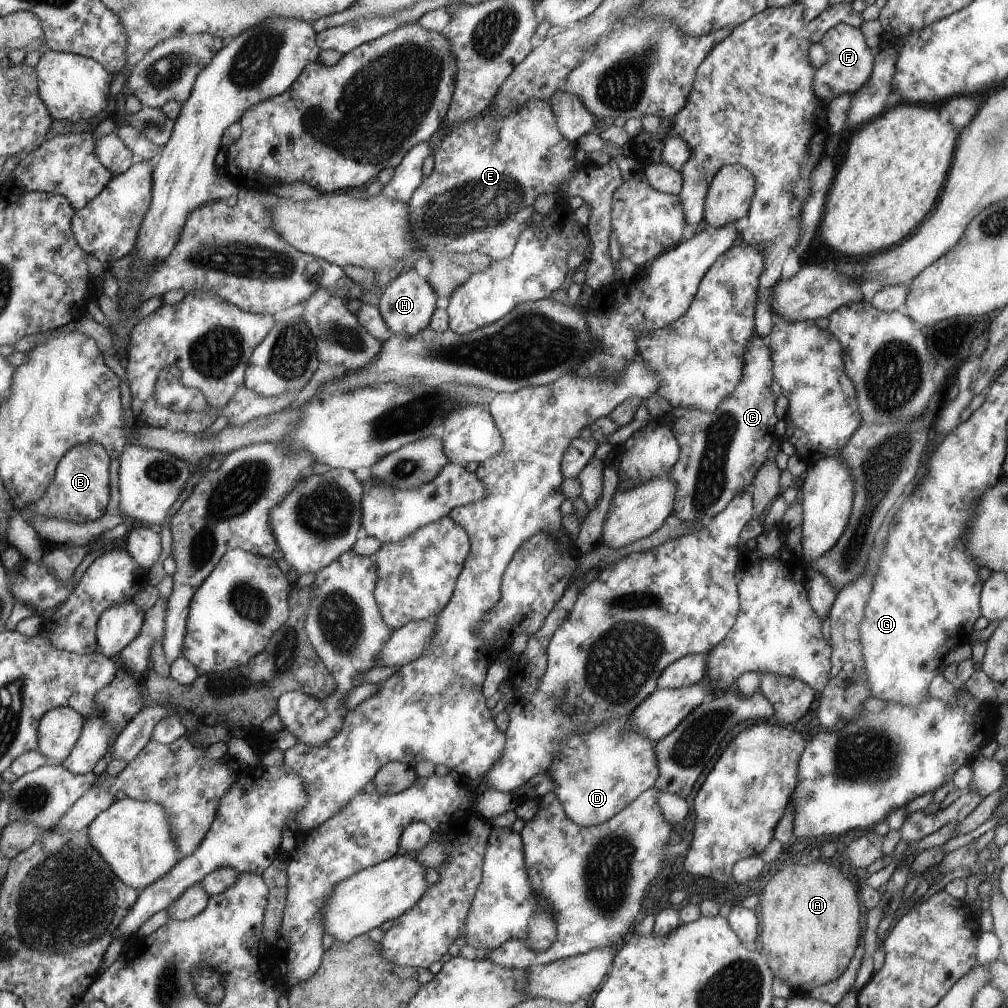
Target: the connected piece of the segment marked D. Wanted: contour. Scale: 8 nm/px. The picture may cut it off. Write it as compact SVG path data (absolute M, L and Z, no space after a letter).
M616 719L603 723L590 733L575 733L563 743L561 752L548 770L558 785L554 794L559 797L567 816L576 824L584 827L602 824L658 784L659 761L655 755L655 743L639 733L626 732L623 726L623 720Z

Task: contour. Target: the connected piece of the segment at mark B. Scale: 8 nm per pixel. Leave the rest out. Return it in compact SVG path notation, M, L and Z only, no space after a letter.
M80 443L63 456L46 494L33 505L24 507L20 514L34 528L32 518L36 514L46 518L82 522L94 522L104 516L108 494L110 494L110 456L103 445L98 443Z

